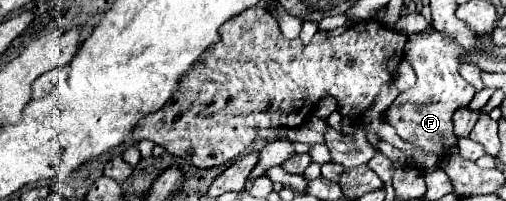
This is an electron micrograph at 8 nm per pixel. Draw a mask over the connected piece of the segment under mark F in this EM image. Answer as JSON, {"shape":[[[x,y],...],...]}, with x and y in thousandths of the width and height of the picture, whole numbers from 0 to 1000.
{"shape":[[[864,154],[808,174],[800,214],[800,294],[812,313],[824,413],[816,443],[792,463],[777,502],[777,522],[765,542],[765,602],[781,632],[792,692],[820,692],[820,721],[844,761],[875,771],[903,711],[891,582],[907,532],[931,512],[939,443],[907,373],[911,303],[903,303],[899,214],[879,214]]]}

